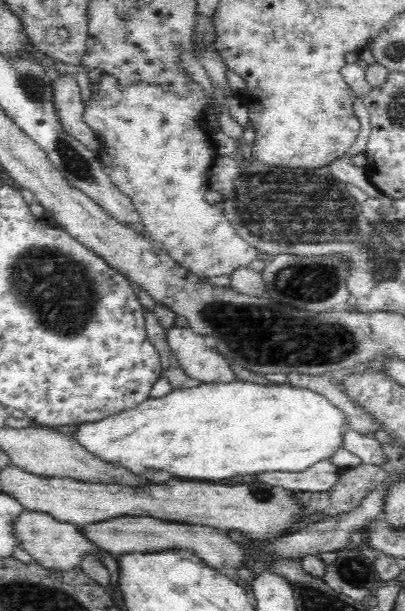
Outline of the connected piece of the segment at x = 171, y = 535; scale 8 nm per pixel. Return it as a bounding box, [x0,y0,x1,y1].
[79,515,246,569]

